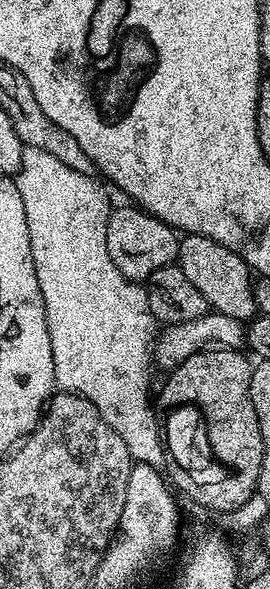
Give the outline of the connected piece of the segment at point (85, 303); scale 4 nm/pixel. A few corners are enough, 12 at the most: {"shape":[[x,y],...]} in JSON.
{"shape":[[23,147],[17,181],[53,344],[154,470],[157,323],[109,256],[98,177]]}

